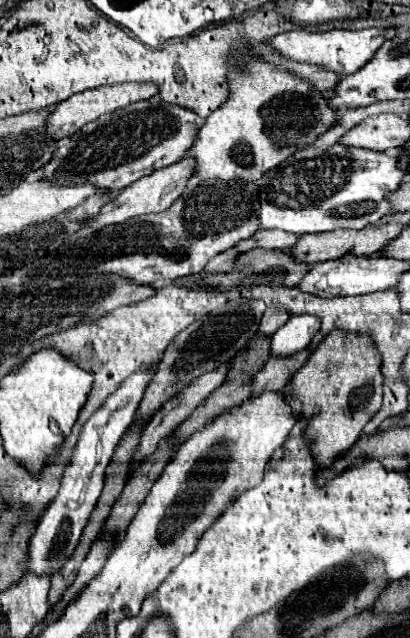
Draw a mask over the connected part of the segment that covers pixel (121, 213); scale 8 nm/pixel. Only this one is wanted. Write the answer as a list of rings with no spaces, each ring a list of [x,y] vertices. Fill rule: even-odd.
[[[184,158],[168,168],[160,168],[160,172],[154,172],[152,176],[144,178],[144,180],[138,180],[136,184],[130,184],[128,188],[120,190],[120,194],[116,196],[116,200],[108,202],[100,216],[96,220],[90,220],[88,226],[90,228],[104,228],[108,224],[120,224],[120,222],[126,222],[130,218],[136,218],[136,216],[142,216],[142,214],[150,214],[150,212],[162,212],[166,208],[170,208],[170,204],[182,194],[182,190],[186,188],[188,180],[192,178],[194,174],[194,168],[196,168],[196,160],[194,158]]]

